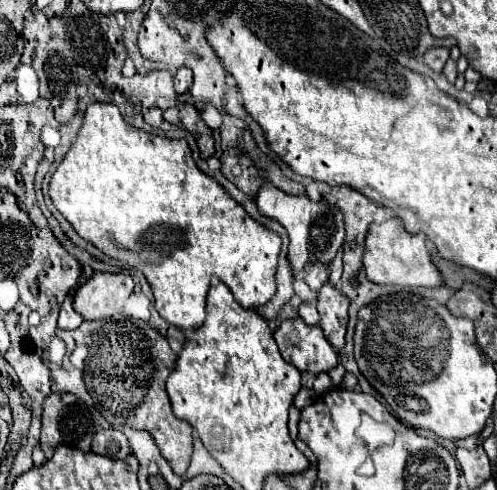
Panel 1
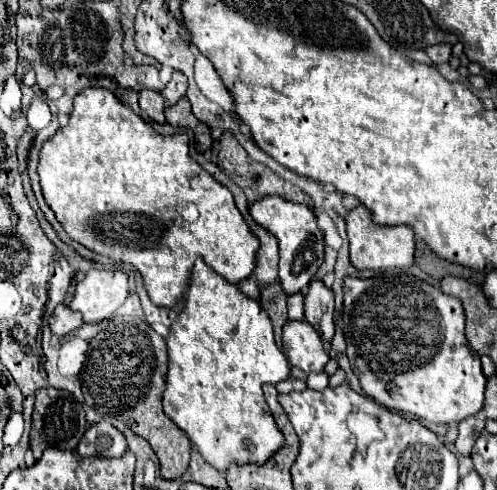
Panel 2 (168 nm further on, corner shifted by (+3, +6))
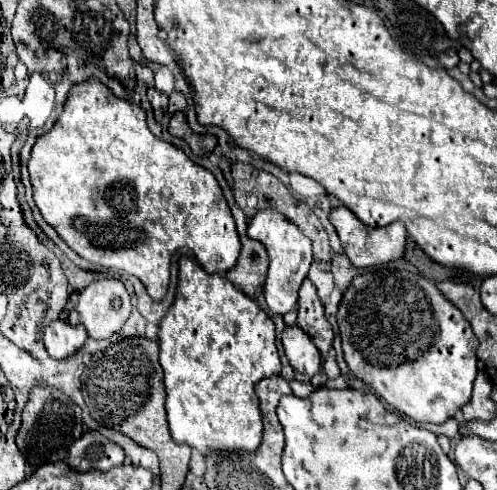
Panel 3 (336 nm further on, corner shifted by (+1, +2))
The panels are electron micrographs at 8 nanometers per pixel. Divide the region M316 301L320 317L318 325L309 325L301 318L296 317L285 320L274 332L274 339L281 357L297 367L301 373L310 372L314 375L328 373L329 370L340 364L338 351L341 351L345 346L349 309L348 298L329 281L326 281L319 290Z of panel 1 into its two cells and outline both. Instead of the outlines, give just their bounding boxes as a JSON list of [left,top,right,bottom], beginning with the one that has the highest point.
[[316,281,349,351],[274,318,340,374]]

